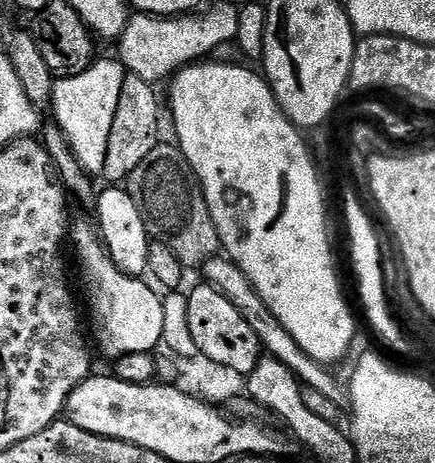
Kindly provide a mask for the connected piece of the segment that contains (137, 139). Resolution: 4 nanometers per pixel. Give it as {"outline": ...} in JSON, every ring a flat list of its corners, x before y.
{"outline":[[134,74,125,76,117,114,114,115,113,130,110,131,110,142,107,143,106,165,101,173,103,180,108,181,107,184,118,185,125,182,134,168,160,143,160,105,154,90,153,84]]}

